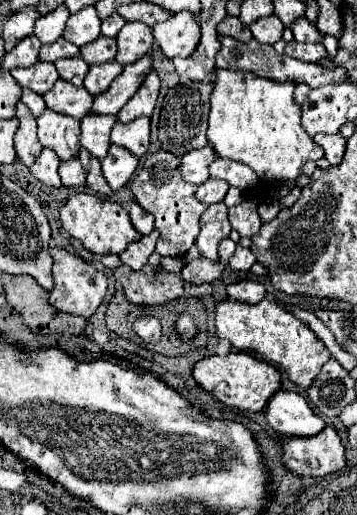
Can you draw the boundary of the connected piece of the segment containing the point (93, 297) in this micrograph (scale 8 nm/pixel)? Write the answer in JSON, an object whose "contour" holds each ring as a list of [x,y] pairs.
{"contour":[[[53,247],[49,248],[49,254],[53,256],[53,280],[55,280],[55,284],[49,292],[49,304],[57,312],[83,316],[89,320],[91,314],[99,308],[99,304],[103,302],[103,298],[107,294],[107,276],[103,272],[95,270],[91,264],[87,264],[79,256],[73,256],[67,250]]]}

